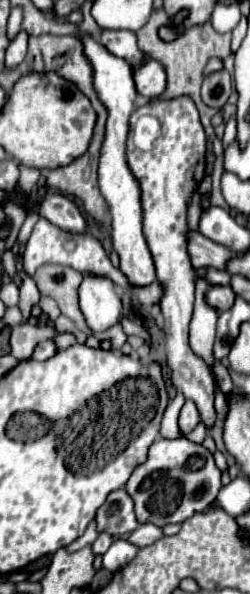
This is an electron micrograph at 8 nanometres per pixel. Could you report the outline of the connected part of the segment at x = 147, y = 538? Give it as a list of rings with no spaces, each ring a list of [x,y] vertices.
[[[141,524],[137,530],[133,530],[133,532],[131,532],[129,542],[137,544],[139,548],[143,548],[143,546],[149,546],[149,544],[157,542],[157,540],[159,540],[159,538],[163,538],[163,536],[165,536],[165,534],[163,534],[163,530],[161,530],[159,526]]]

